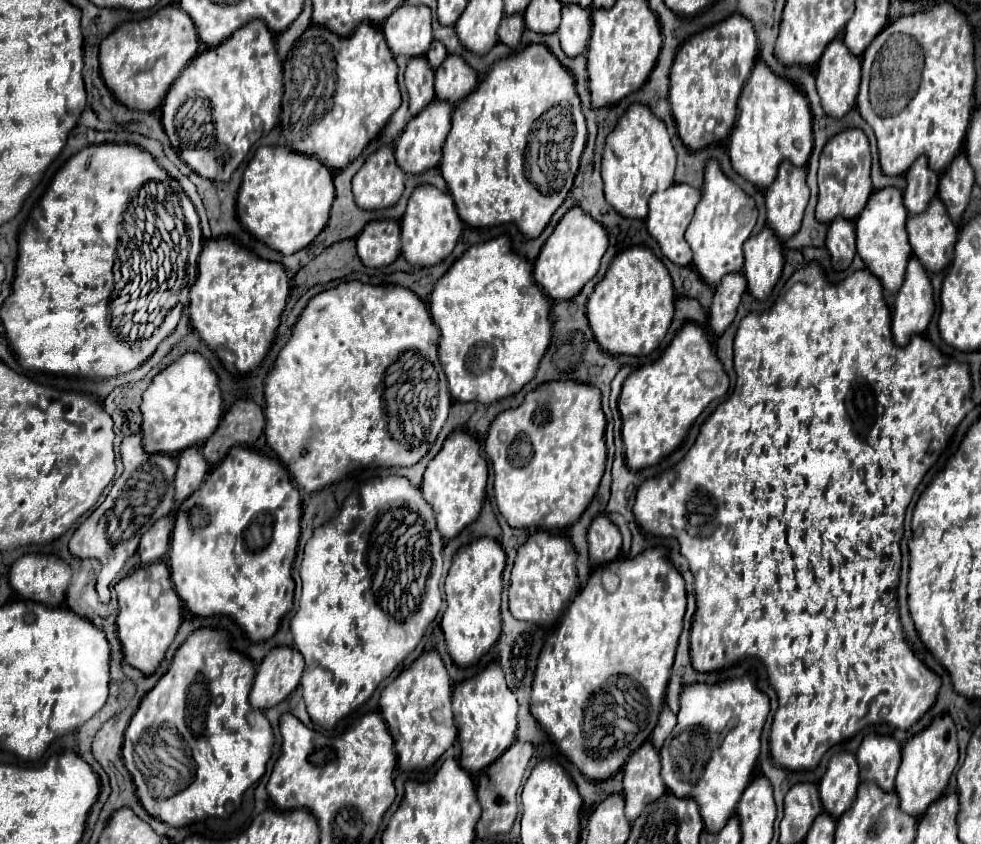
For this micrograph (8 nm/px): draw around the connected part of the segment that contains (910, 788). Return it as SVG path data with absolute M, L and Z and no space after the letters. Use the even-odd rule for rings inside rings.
M939 716L933 720L933 724L923 730L921 734L907 740L907 744L901 750L901 766L895 780L895 792L899 796L899 804L903 812L909 812L913 816L923 816L945 790L957 760L959 760L959 748L957 748L957 732L951 716Z

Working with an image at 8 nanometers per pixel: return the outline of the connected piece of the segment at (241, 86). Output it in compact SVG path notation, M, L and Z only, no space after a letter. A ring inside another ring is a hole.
M251 20L217 48L199 54L183 70L163 100L161 122L173 150L185 164L189 164L189 168L193 168L193 172L215 182L227 182L245 160L251 146L277 124L281 98L283 66L275 50L273 34L265 28L265 22ZM193 92L209 100L209 112L213 112L213 148L193 144L193 140L181 140L181 132L177 132L177 108L181 108L185 100L193 100Z

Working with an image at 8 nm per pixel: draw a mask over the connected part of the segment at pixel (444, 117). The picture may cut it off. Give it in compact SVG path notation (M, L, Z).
M433 100L421 114L417 114L405 126L403 134L397 140L397 148L395 148L397 164L401 164L401 170L405 174L423 174L423 172L439 166L441 148L443 148L443 142L445 142L449 128L451 128L451 110L453 110L453 106L449 102Z

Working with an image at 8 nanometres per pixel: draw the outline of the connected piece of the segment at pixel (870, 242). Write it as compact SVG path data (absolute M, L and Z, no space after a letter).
M883 188L873 192L865 210L855 220L855 236L857 236L857 254L867 264L867 270L873 272L885 290L897 292L901 288L901 280L905 278L905 264L909 262L911 248L905 232L905 204L901 200L901 192L897 188Z

